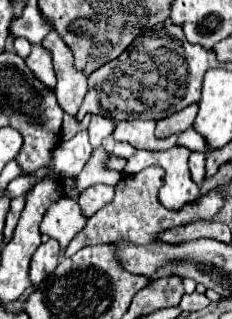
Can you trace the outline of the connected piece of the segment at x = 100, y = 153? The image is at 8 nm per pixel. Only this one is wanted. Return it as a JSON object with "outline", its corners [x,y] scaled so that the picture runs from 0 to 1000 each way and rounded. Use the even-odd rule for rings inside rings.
{"outline":[[[414,467],[397,498],[371,511],[371,524],[353,530],[353,542],[328,555],[328,592],[362,599],[414,574],[448,574],[448,580],[500,580],[517,567],[517,542],[509,536],[466,536],[448,524],[448,498],[466,498],[466,480],[448,467]]]}

